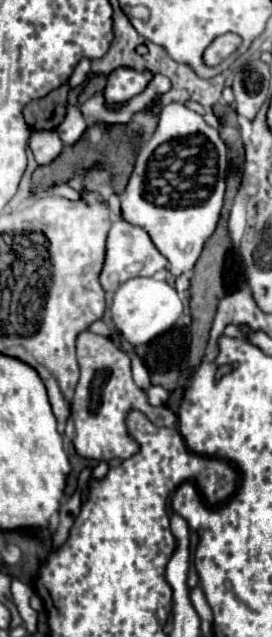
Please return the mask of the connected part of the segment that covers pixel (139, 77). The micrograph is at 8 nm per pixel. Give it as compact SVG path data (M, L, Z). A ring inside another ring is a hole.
M115 69L105 87L105 101L107 105L111 103L123 103L141 93L151 79L149 71L133 71L133 69Z

